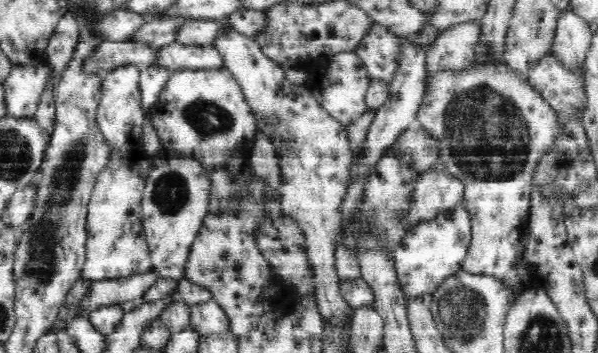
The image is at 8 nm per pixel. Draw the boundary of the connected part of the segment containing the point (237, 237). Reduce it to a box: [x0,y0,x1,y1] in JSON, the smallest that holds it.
[183,184,274,337]

